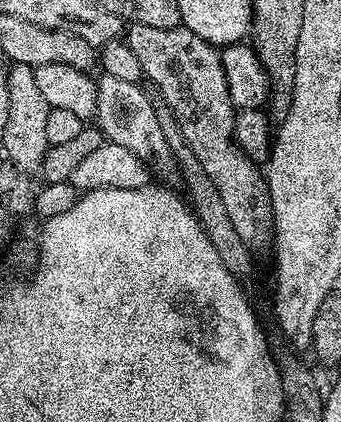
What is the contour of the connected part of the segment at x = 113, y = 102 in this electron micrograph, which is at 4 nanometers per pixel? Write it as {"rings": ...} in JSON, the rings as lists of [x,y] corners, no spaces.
{"rings":[[[103,74],[101,78],[97,80],[98,92],[94,110],[98,130],[109,142],[124,145],[124,149],[136,153],[138,159],[169,168],[172,163],[171,155],[160,130],[159,112],[150,104],[149,97],[141,91],[141,86],[138,83],[120,81],[108,74]]]}

